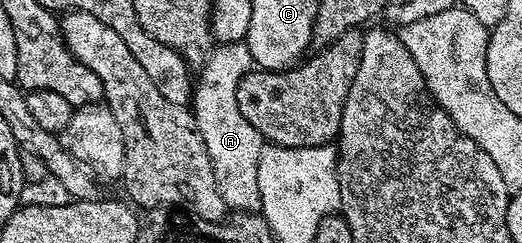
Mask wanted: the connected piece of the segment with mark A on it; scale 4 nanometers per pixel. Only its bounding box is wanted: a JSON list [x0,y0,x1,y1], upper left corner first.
[192,41,265,214]

